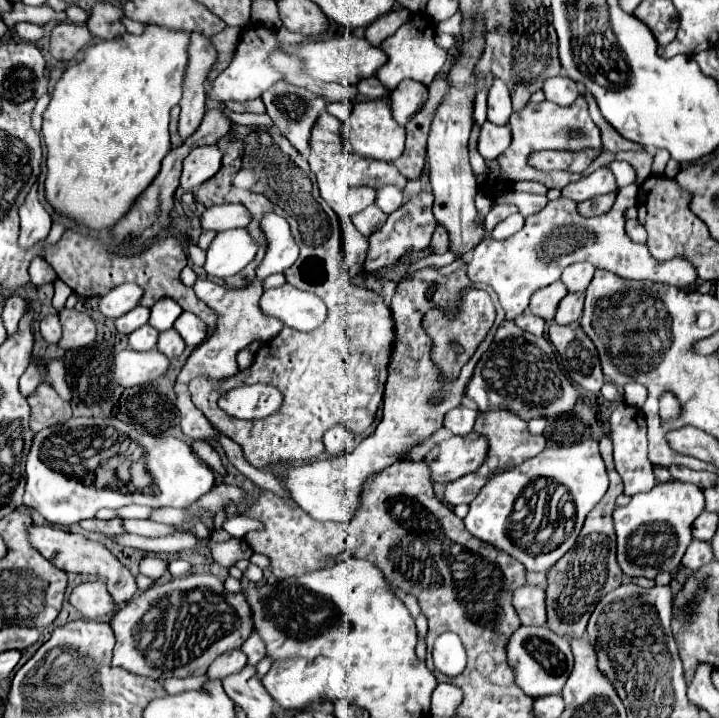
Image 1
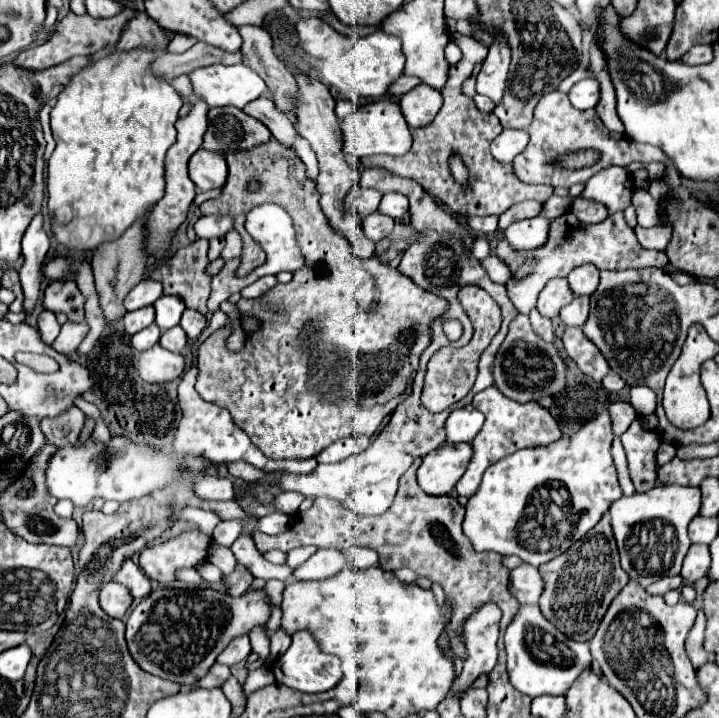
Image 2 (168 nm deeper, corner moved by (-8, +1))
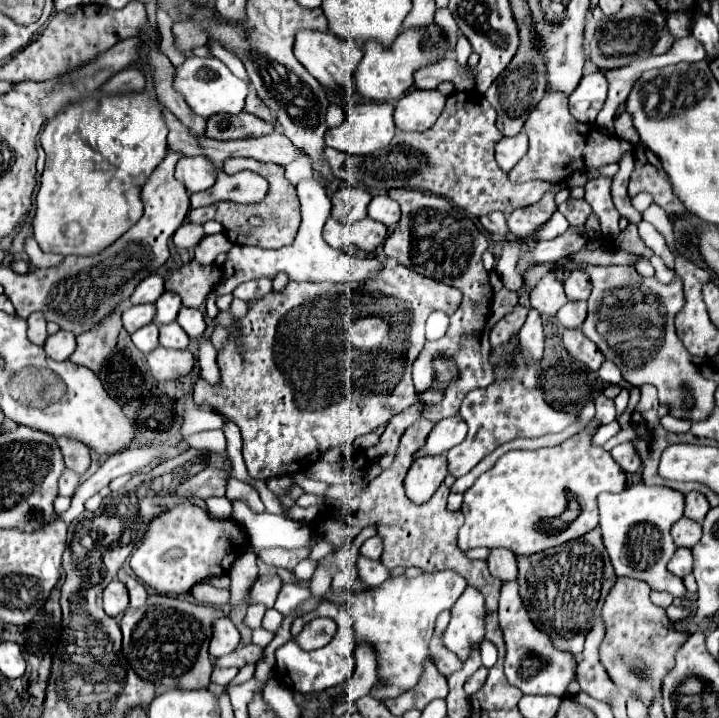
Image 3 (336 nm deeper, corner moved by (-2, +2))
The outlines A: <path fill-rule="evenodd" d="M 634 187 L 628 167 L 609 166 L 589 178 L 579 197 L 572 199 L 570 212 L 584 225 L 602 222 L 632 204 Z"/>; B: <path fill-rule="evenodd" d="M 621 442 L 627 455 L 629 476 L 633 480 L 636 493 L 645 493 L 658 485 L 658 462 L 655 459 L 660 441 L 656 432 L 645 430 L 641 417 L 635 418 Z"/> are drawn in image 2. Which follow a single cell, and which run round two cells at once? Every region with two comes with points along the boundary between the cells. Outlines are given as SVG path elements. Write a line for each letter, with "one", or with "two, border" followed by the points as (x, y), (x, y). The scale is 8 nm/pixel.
A: two, border (579, 197), (598, 201), (609, 214)
B: one

